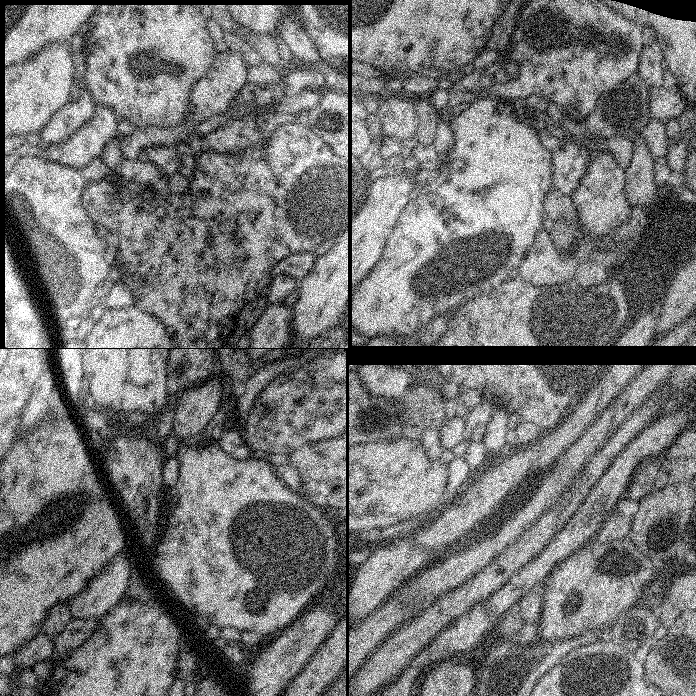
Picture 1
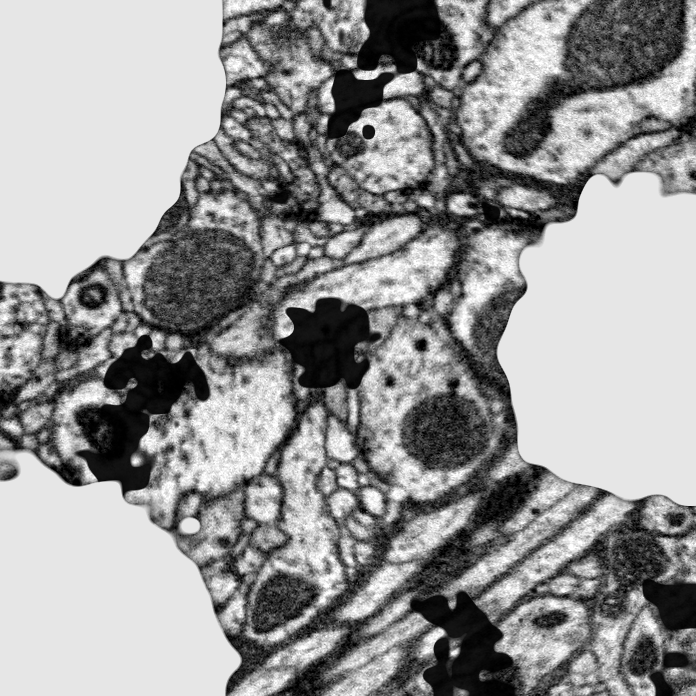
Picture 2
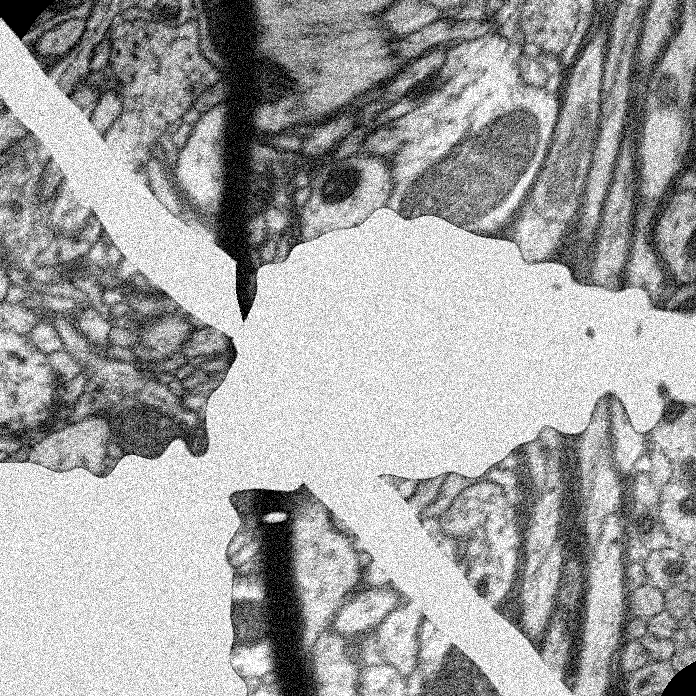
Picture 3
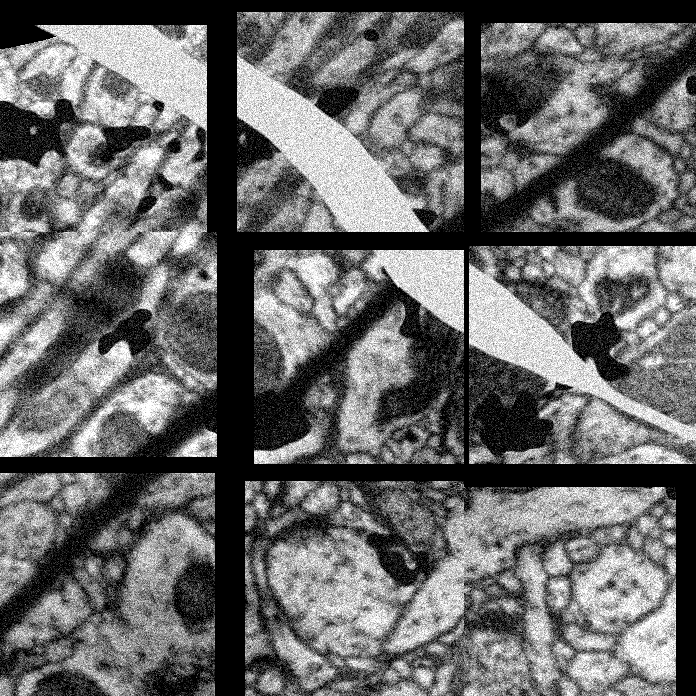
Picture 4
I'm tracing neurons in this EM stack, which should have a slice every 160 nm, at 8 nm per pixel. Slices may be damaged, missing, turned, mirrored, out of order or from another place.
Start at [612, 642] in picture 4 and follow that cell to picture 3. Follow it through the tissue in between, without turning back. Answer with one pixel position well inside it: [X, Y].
[15, 317]

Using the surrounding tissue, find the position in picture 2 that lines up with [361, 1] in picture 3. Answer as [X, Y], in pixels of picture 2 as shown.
[601, 138]

